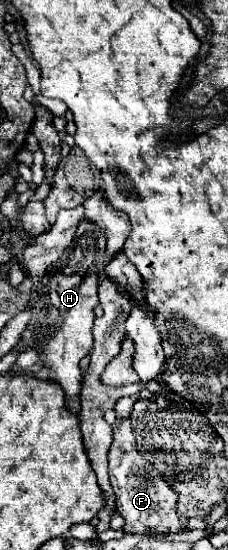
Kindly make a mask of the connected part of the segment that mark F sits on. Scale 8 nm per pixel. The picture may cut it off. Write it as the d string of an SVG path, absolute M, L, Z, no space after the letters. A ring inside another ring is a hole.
M123 420L115 426L113 444L109 448L109 476L115 492L115 506L119 514L125 518L125 532L131 534L147 534L147 532L179 532L183 530L187 520L181 520L175 512L177 492L153 470L151 462L147 462L135 448L135 436L131 432L131 422Z

